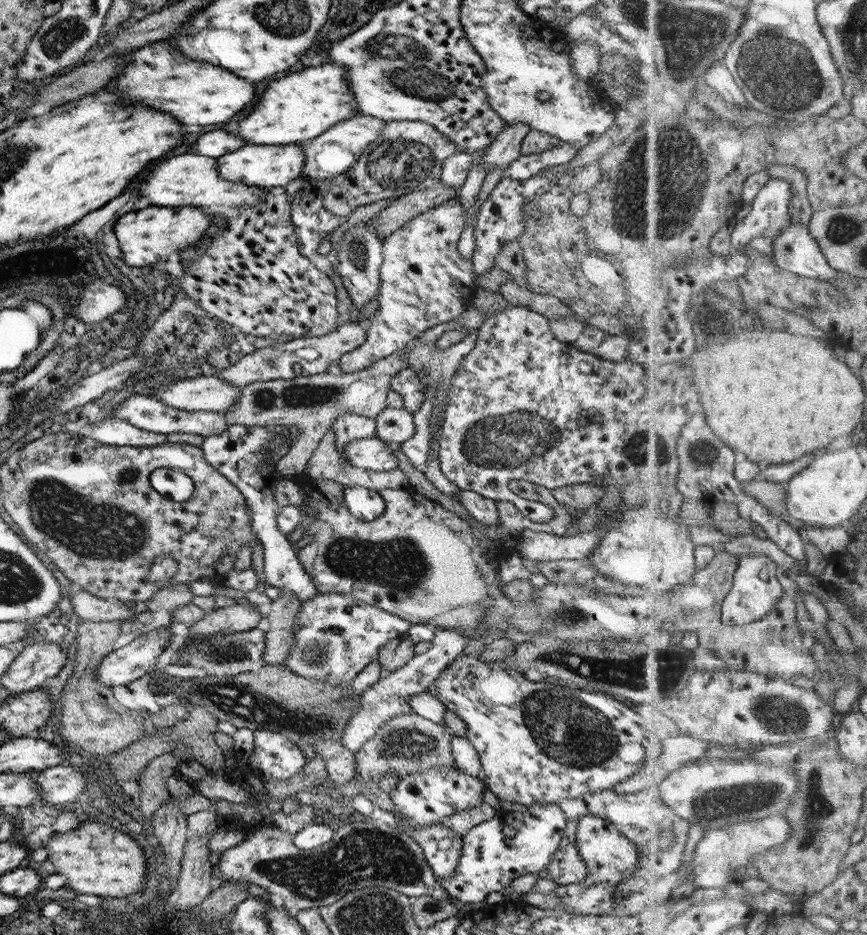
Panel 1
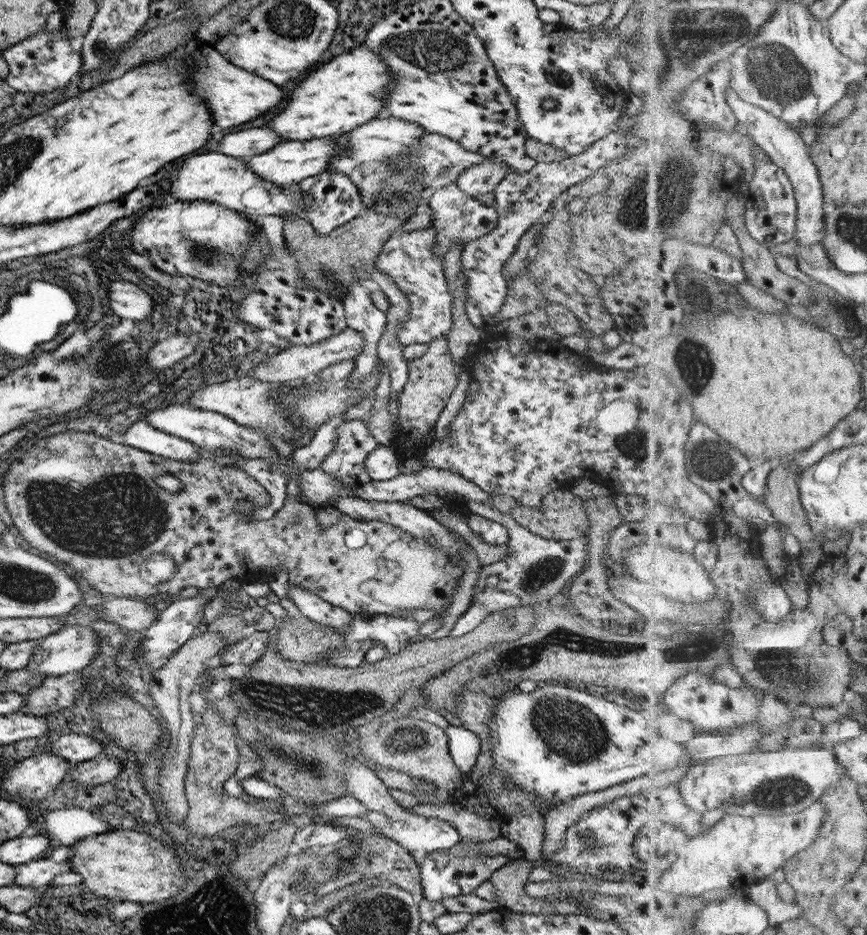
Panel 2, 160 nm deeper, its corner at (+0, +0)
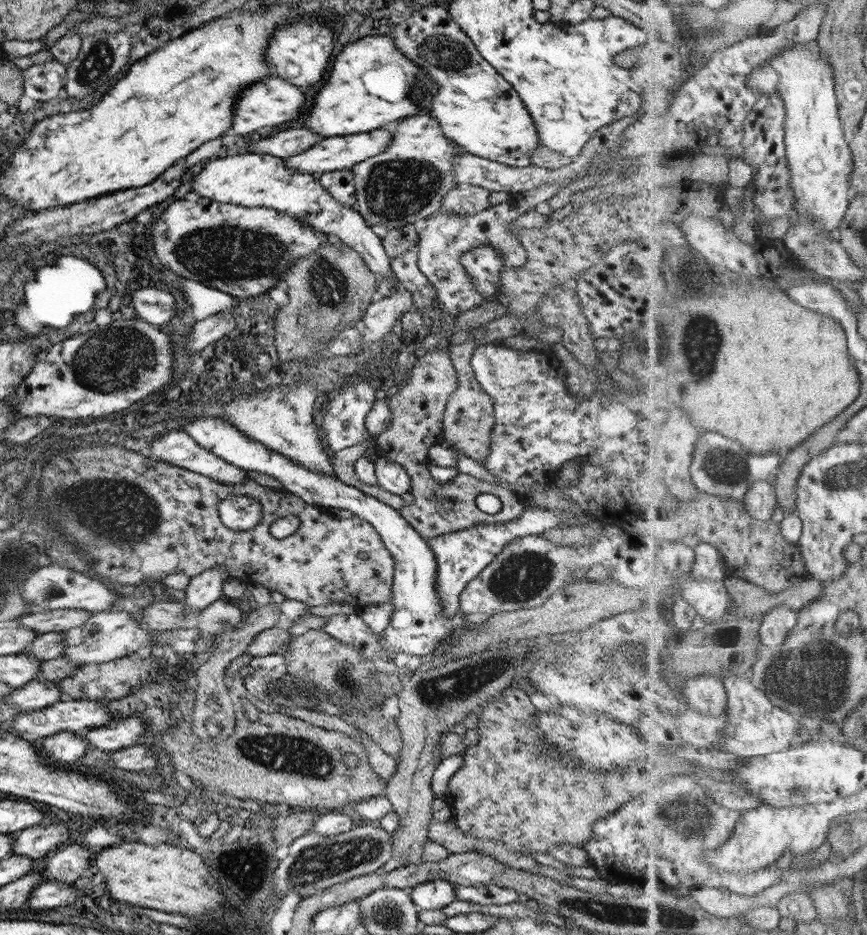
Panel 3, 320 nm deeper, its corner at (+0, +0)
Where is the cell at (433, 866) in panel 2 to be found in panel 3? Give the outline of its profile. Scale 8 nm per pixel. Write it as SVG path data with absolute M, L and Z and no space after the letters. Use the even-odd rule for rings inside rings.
M445 880L427 881L409 890L408 896L417 909L441 910L455 900L455 885Z

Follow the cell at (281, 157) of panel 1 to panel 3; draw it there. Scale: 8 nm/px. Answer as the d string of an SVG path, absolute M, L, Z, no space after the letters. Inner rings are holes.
M390 126L359 134L323 137L317 144L312 144L305 152L301 151L293 156L283 158L283 160L286 167L303 174L313 173L320 175L321 173L333 172L339 169L345 170L352 168L366 158L381 154L391 142L391 137Z

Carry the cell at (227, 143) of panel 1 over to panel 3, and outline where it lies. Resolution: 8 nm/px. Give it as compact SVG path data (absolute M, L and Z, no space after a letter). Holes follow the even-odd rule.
M289 128L283 131L272 132L267 136L254 139L250 143L249 153L261 153L287 158L301 151L305 152L312 144L317 144L324 136L312 133L308 128Z

